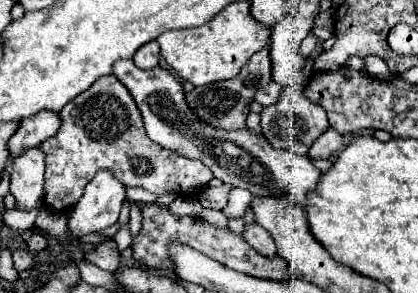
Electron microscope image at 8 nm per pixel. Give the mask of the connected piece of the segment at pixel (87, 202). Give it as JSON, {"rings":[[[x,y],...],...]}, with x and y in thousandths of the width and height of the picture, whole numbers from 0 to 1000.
{"rings":[[[242,577],[208,631],[203,666],[165,734],[165,788],[199,809],[222,788],[246,788],[285,741],[304,638],[256,577]]]}

